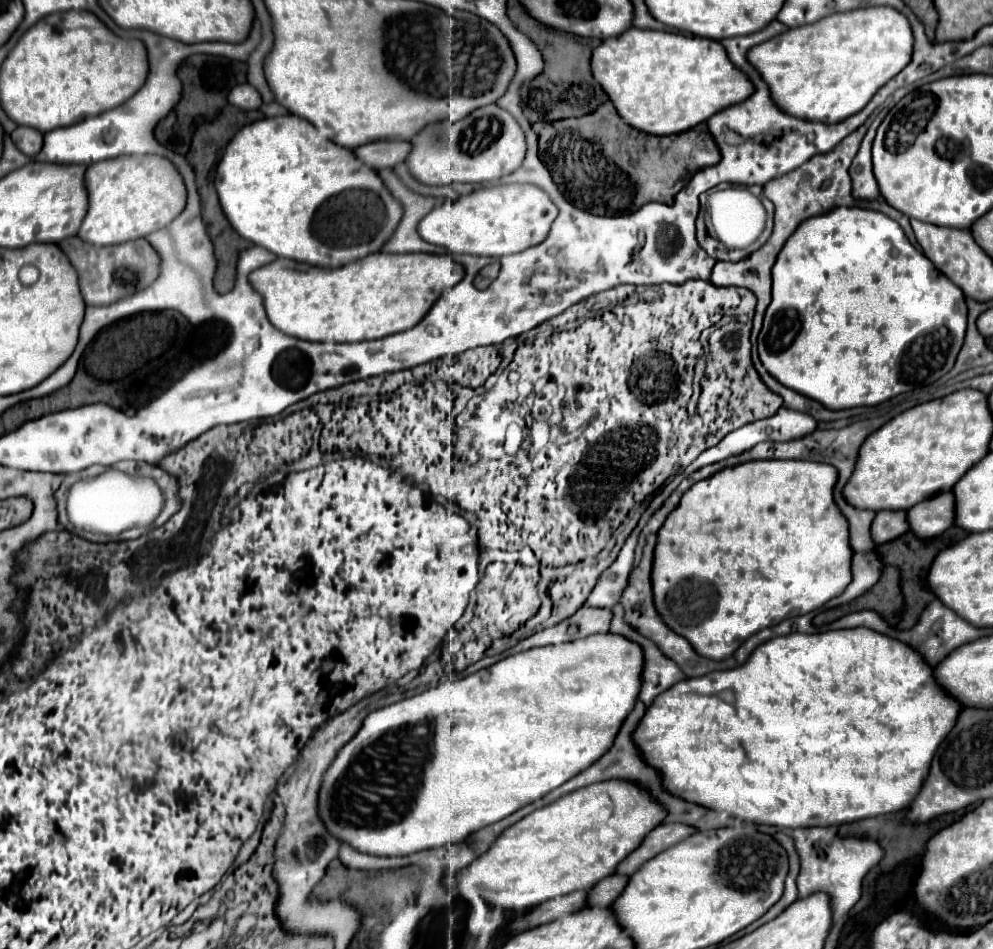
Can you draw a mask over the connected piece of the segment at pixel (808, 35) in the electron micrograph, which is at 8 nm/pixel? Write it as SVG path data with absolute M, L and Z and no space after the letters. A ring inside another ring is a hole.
M872 6L850 12L836 12L834 16L818 20L818 24L786 30L784 34L754 46L748 52L748 60L762 74L764 82L770 86L772 98L784 112L802 120L834 124L860 112L872 100L872 96L912 60L912 46L914 36L908 16L896 8Z

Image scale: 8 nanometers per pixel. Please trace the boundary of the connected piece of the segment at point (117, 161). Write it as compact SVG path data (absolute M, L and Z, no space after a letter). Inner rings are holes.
M158 154L118 156L96 162L86 172L86 188L90 198L88 214L78 236L96 246L122 244L138 240L166 228L186 208L186 186L176 166Z

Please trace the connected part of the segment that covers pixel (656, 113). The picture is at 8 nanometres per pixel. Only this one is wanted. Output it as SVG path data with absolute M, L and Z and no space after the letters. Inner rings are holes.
M630 28L620 36L604 40L592 54L592 74L614 102L618 114L630 126L656 136L680 134L684 130L690 130L692 126L706 122L722 108L740 104L742 100L746 100L746 96L754 94L750 78L730 62L724 46L718 40L662 30Z

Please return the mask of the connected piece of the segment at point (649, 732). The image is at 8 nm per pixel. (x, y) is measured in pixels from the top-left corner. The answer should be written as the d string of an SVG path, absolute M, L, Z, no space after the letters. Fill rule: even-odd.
M858 626L850 630L830 630L822 634L778 636L768 640L766 644L760 644L738 668L710 672L702 678L688 678L674 684L670 690L654 698L652 706L648 708L646 716L634 732L634 740L642 750L646 762L662 772L666 788L684 800L726 812L732 818L738 816L742 820L752 820L756 824L770 824L778 828L832 826L908 808L928 776L930 762L934 758L934 752L938 750L938 744L950 734L954 720L958 720L958 712L962 712L960 702L954 700L934 680L934 668L928 666L916 650L912 650L906 642L874 632L872 628Z

